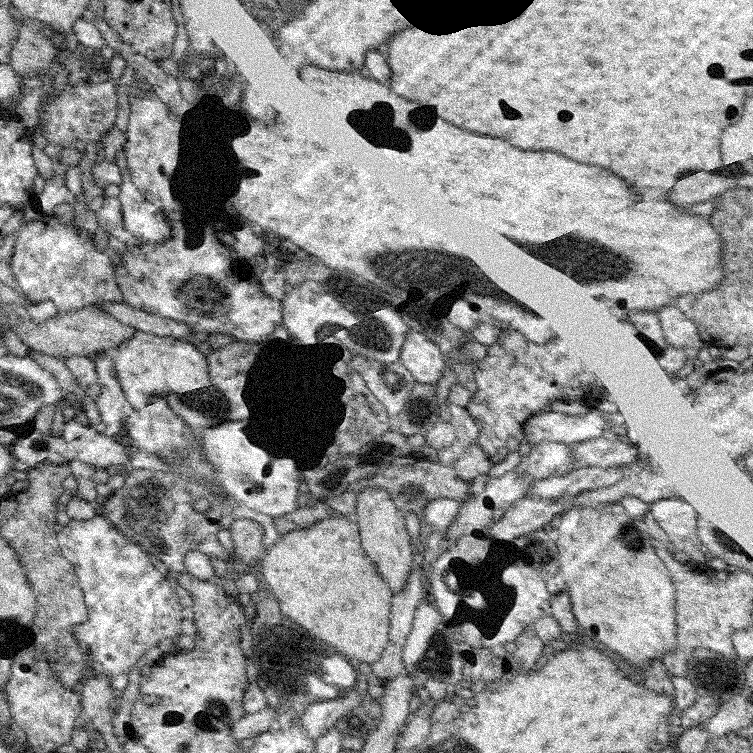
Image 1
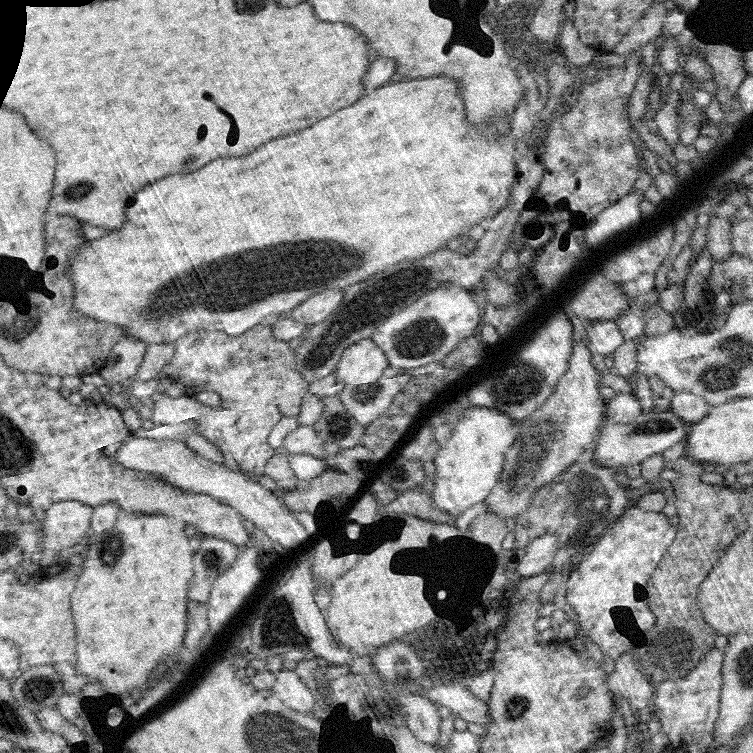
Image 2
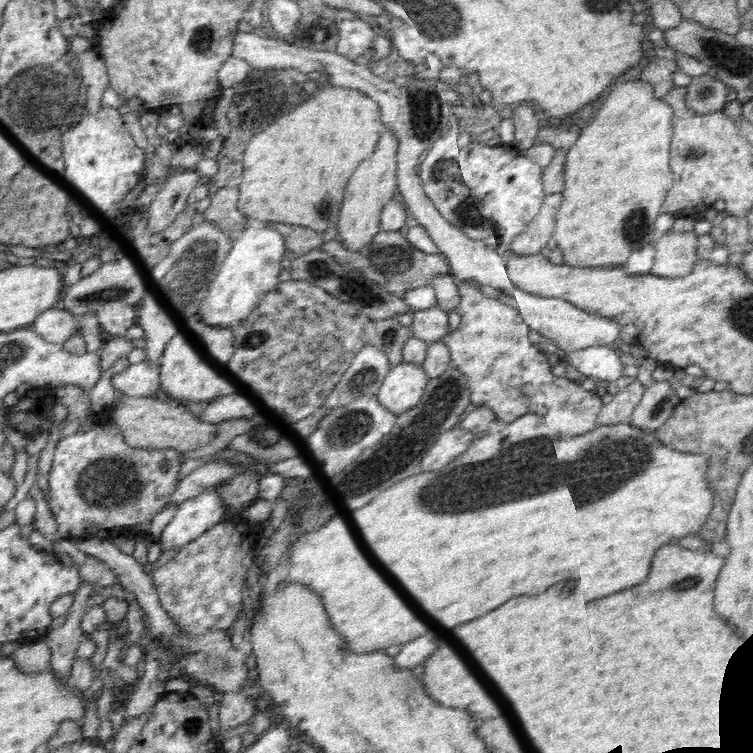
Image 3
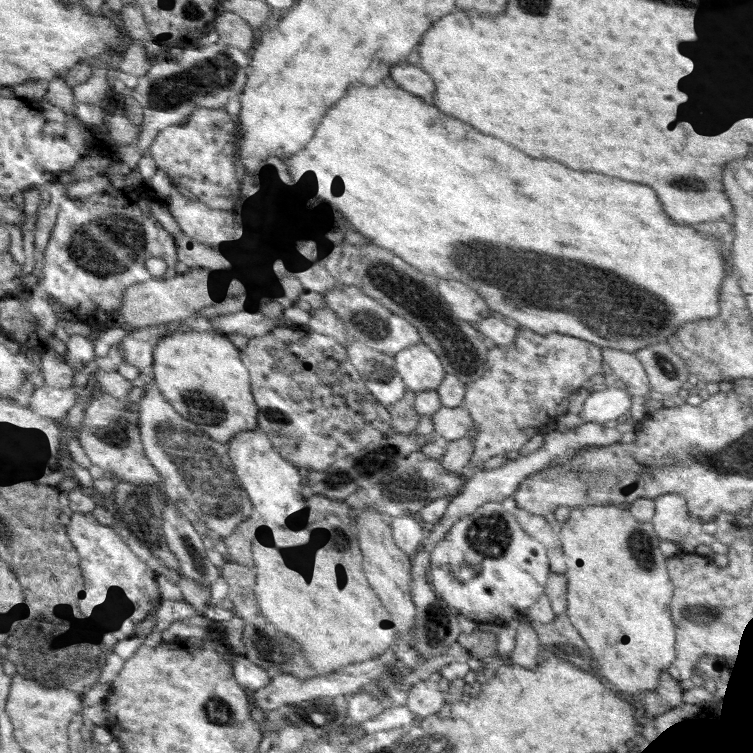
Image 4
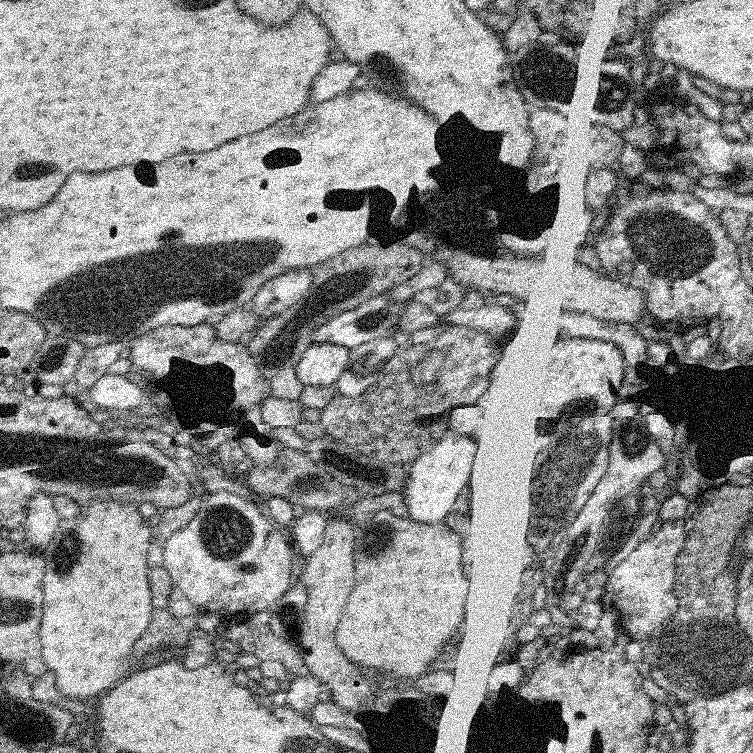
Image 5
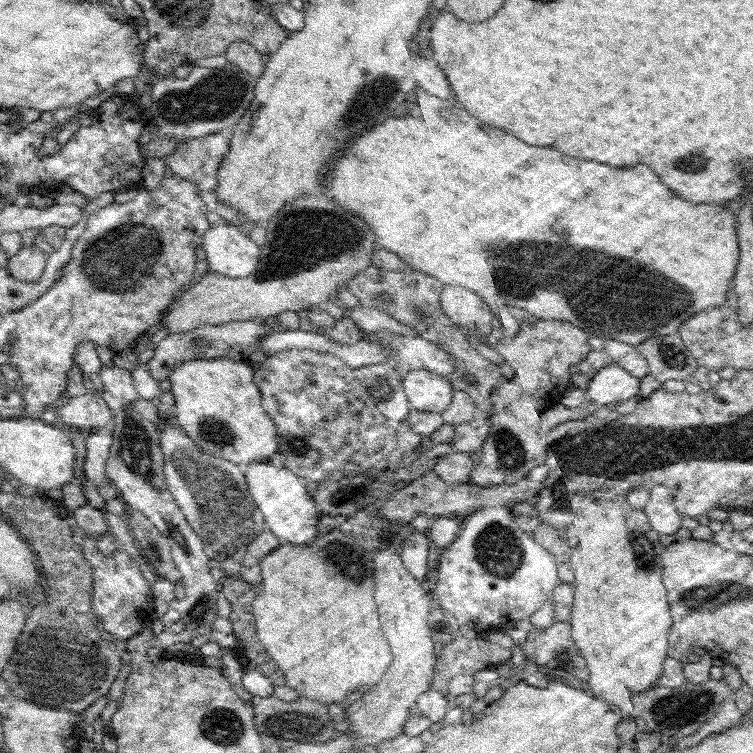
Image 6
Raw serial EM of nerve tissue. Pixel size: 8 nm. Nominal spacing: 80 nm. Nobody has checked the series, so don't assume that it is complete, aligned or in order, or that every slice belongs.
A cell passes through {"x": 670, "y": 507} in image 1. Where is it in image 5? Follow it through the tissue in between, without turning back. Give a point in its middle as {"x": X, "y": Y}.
{"x": 41, "y": 518}

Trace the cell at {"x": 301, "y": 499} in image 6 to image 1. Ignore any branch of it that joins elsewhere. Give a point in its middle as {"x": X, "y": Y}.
{"x": 252, "y": 468}

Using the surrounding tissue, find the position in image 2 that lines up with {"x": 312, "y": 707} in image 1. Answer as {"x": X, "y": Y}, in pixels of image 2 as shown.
{"x": 420, "y": 698}

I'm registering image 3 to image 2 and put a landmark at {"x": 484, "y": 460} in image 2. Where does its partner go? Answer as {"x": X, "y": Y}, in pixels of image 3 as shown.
{"x": 223, "y": 283}

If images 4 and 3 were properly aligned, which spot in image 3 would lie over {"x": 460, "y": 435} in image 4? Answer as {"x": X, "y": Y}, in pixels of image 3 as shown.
{"x": 445, "y": 314}

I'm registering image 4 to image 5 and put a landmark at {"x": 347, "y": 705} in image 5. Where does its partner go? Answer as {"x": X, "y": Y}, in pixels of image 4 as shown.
{"x": 382, "y": 705}

